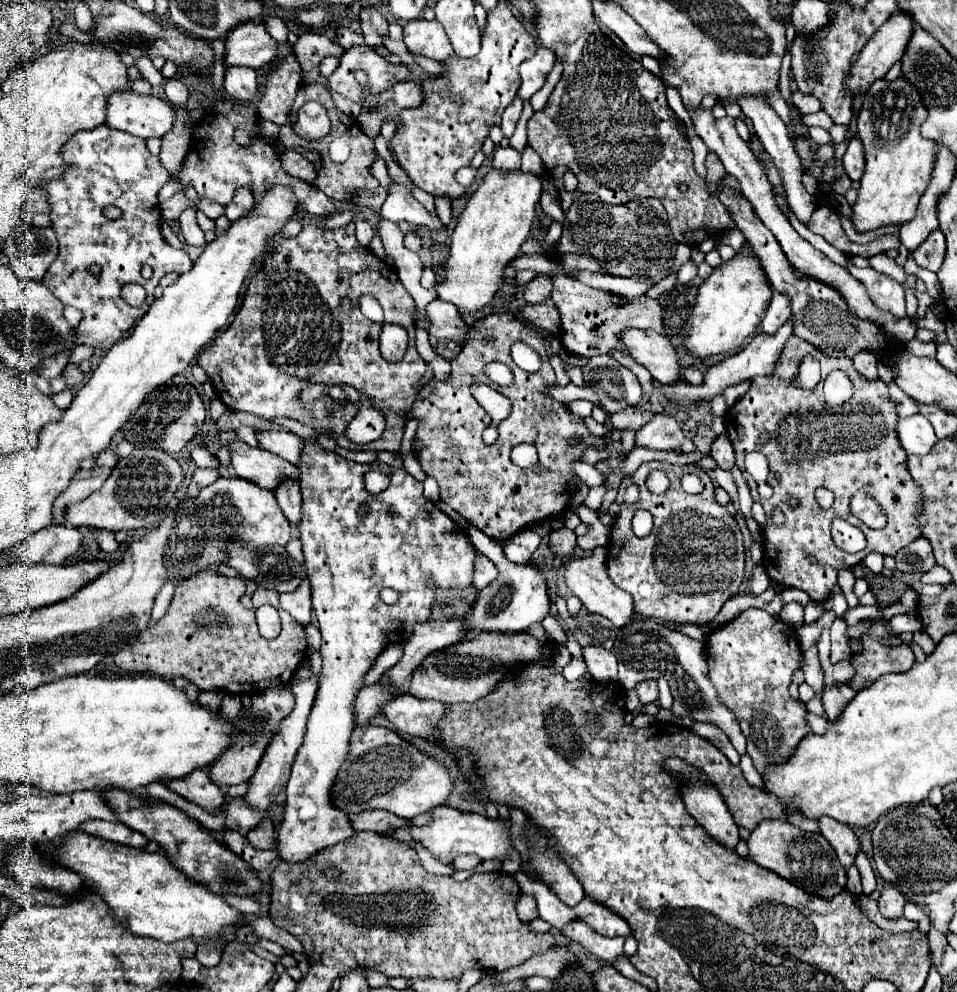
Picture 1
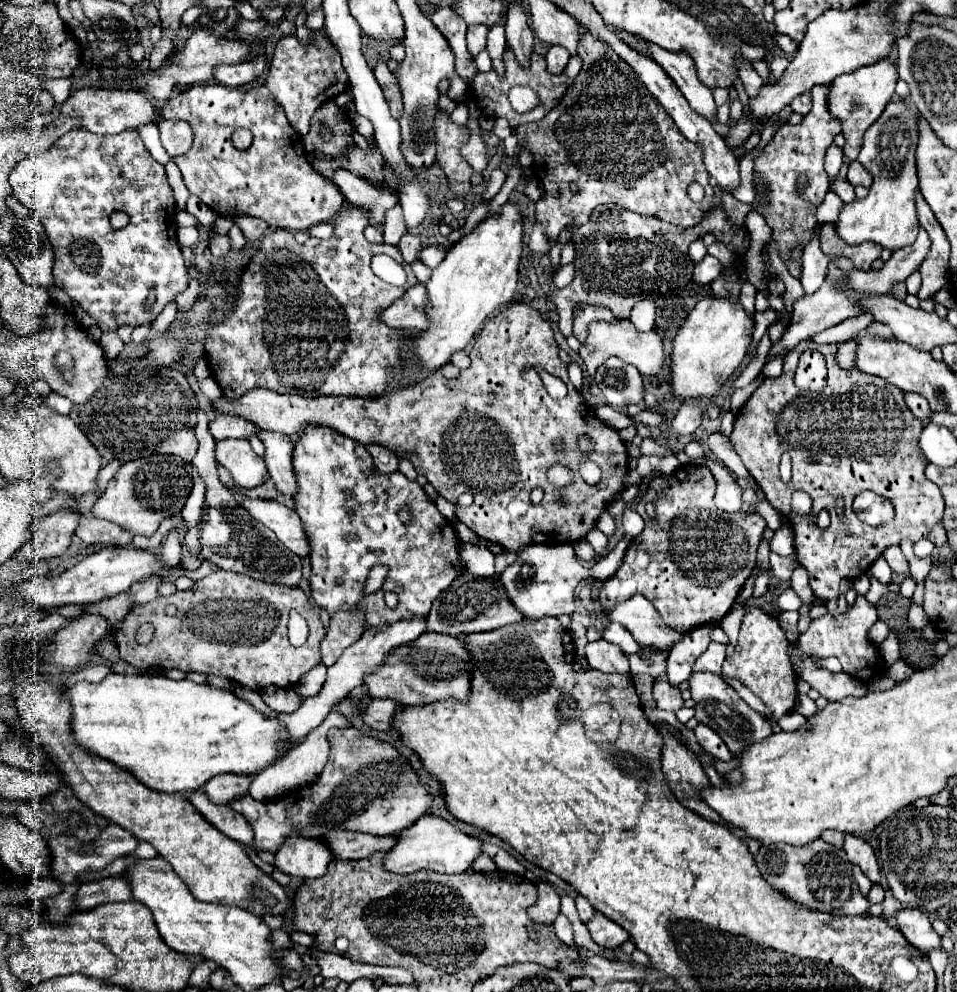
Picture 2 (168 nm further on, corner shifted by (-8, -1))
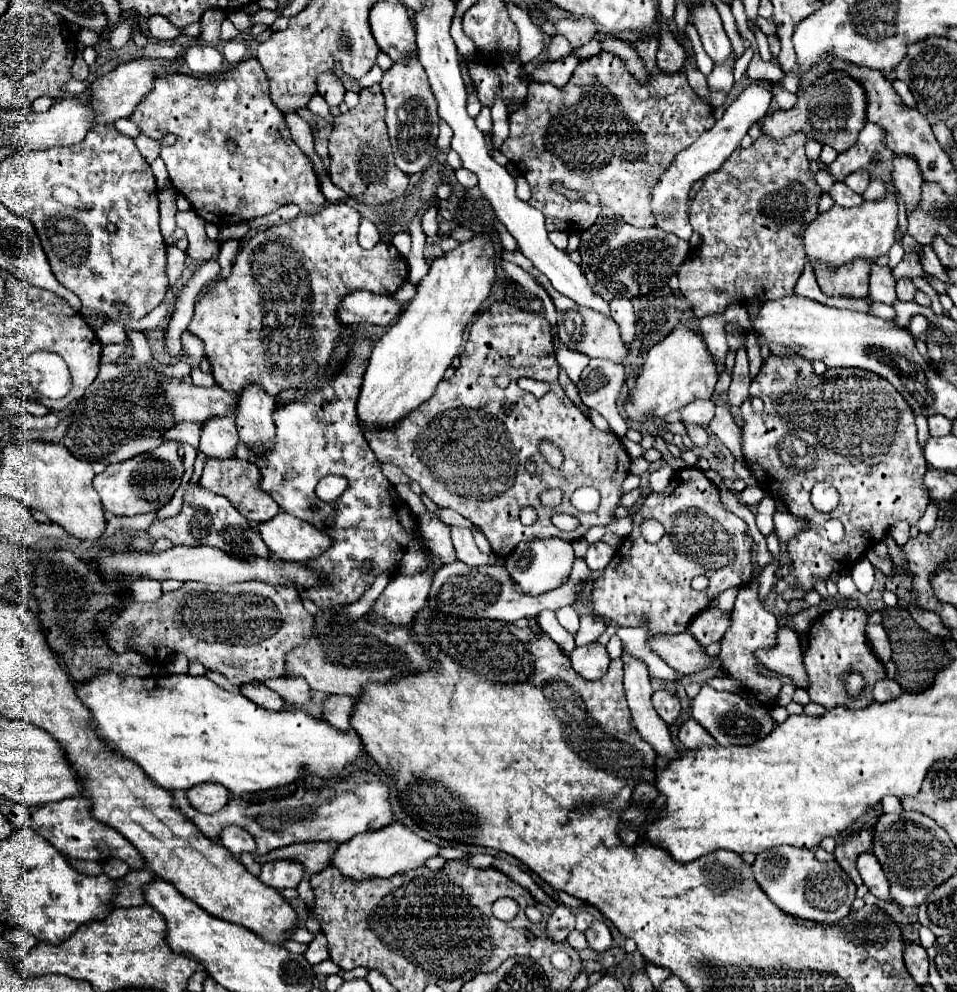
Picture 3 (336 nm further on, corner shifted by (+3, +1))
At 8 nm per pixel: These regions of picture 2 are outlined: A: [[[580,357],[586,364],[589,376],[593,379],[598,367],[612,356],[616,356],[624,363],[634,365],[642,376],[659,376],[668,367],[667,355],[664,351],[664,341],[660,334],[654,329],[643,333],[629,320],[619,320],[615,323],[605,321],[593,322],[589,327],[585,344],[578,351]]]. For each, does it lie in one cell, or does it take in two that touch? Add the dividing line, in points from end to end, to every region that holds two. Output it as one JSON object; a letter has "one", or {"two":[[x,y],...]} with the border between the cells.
{"A":"one"}

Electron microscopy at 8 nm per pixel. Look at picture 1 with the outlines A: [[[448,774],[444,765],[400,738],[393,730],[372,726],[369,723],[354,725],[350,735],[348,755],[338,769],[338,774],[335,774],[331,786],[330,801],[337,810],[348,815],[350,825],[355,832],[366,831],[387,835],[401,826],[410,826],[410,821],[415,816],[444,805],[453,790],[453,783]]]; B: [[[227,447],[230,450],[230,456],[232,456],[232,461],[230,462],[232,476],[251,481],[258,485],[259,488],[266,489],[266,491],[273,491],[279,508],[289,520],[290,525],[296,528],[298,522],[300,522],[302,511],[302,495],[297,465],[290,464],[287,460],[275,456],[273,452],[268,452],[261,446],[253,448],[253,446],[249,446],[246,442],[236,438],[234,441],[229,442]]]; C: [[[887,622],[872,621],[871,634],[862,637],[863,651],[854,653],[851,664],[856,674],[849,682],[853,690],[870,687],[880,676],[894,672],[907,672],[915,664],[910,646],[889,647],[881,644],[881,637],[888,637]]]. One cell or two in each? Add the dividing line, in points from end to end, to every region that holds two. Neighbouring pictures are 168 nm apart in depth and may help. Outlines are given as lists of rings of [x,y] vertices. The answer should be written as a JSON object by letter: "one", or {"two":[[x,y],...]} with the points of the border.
{"A":{"two":[[348,815],[368,809],[383,809],[409,821]]},"B":{"two":[[298,483],[286,477],[273,491]]},"C":"one"}

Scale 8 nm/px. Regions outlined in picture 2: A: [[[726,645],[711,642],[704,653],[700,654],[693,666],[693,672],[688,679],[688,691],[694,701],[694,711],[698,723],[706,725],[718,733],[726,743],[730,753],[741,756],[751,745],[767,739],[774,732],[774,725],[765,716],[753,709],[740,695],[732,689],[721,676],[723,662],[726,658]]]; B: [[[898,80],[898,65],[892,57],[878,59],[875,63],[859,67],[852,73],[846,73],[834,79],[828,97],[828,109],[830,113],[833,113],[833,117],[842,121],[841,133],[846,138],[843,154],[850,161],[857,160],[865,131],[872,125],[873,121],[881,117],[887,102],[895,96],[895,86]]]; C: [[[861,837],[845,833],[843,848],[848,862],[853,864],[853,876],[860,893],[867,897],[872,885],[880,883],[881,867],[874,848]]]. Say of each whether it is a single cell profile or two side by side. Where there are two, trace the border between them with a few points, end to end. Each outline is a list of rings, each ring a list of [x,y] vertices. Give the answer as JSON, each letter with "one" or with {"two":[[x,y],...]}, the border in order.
{"A":{"two":[[693,671],[709,670],[720,675]]},"B":"one","C":{"two":[[853,866],[856,865],[873,883]]}}

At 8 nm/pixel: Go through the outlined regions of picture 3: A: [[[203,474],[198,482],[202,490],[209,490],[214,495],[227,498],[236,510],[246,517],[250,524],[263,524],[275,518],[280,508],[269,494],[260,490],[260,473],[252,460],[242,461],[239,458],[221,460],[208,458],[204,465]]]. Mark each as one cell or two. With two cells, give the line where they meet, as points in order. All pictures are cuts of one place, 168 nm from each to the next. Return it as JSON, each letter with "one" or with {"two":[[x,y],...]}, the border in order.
{"A":"one"}

